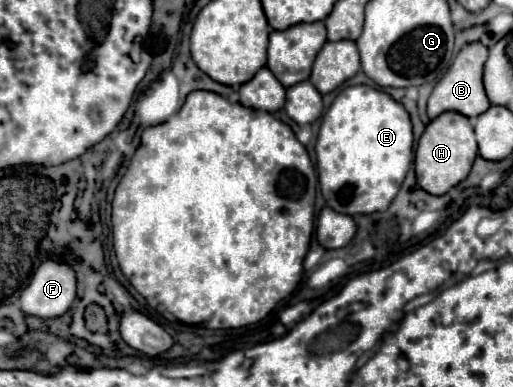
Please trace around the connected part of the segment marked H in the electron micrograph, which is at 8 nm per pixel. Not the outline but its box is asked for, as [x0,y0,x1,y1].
[414,111,478,195]

